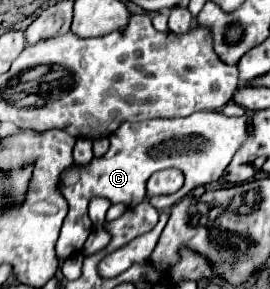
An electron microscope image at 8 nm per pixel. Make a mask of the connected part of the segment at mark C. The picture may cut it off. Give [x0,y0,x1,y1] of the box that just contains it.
[57,111,251,261]

